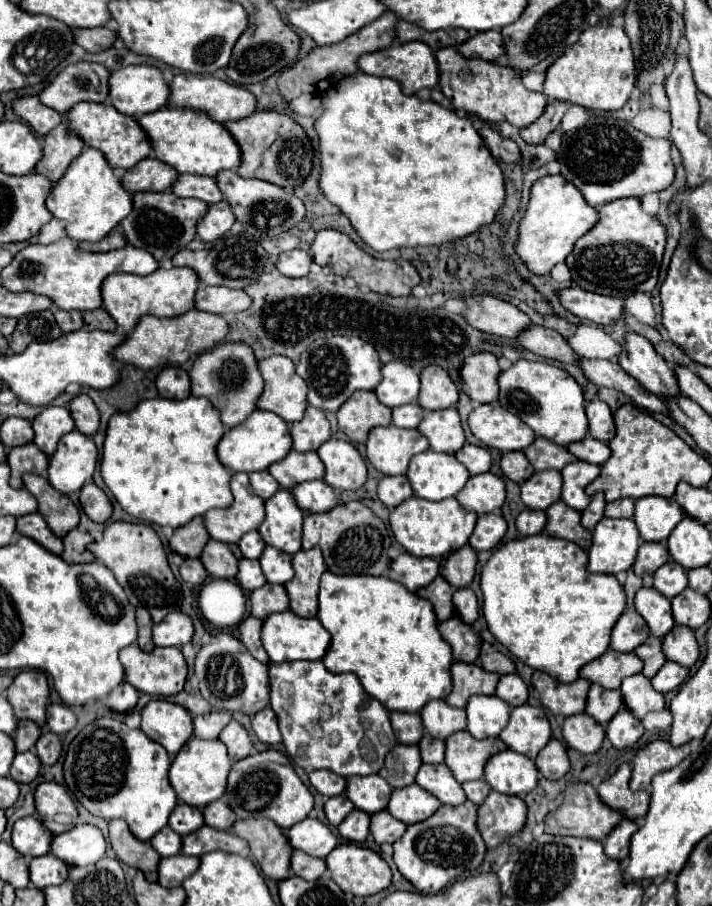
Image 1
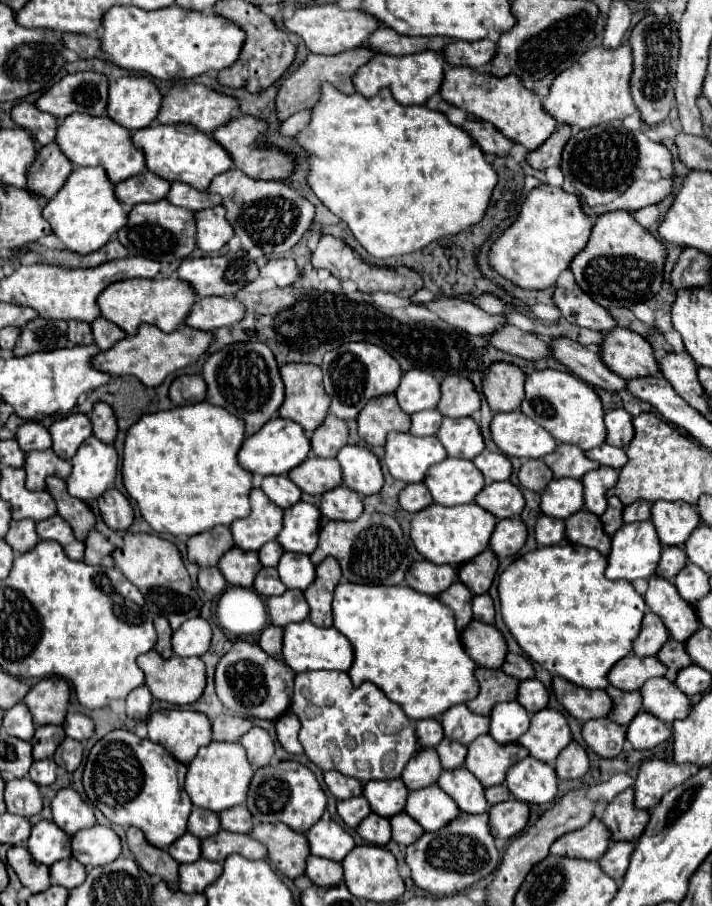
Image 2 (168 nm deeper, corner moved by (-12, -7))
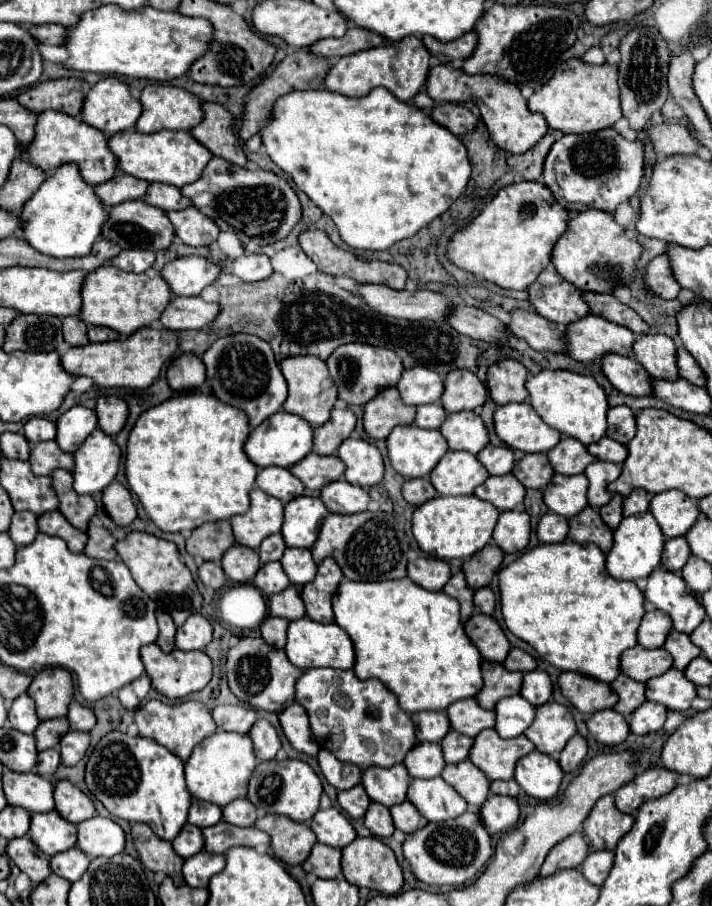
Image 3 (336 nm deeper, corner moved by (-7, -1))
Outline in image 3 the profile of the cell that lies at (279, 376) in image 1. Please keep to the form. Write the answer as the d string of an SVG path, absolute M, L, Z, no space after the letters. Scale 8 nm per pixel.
M303 355L303 357L291 357L291 359L283 359L279 363L285 381L289 385L289 397L283 403L283 409L289 413L295 413L299 417L303 417L305 421L309 421L313 427L319 427L323 423L329 421L331 417L331 409L337 401L337 387L331 381L327 363L319 357L311 357L311 355Z

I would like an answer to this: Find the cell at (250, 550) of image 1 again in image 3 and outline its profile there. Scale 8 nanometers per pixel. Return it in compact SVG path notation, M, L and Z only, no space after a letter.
M277 533L277 535L271 535L267 537L261 547L259 547L259 555L261 555L261 563L269 563L269 561L279 561L283 557L283 551L287 549L283 537Z

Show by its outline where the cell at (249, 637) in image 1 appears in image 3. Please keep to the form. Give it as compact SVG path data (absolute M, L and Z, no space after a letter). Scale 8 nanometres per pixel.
M267 617L261 625L261 637L277 649L283 649L287 643L287 625L289 621L283 617Z

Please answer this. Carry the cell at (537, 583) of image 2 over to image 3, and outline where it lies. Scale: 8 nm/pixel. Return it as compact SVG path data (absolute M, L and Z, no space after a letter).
M575 541L537 545L499 571L501 611L507 629L533 645L535 651L551 665L563 671L577 671L599 681L609 679L605 683L611 683L613 677L621 673L621 653L637 645L637 629L641 617L645 615L645 597L635 583L615 581L611 575L599 569L605 569L605 555L595 545L579 545Z

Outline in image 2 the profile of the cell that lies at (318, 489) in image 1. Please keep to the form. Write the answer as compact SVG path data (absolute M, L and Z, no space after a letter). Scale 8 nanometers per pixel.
M344 485L326 491L320 497L318 509L320 509L322 517L340 519L340 521L352 521L352 519L360 517L360 513L364 511L360 495Z

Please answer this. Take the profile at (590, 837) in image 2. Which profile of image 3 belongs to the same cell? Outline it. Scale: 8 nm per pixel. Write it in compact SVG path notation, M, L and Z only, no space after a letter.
M575 833L563 839L561 843L557 843L549 851L539 877L549 877L555 871L563 871L563 869L577 869L579 863L583 863L583 859L587 857L587 853L589 853L589 847L585 837L581 833Z

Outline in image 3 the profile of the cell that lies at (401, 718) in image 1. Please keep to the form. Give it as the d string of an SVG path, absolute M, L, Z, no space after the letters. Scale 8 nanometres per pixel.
M419 711L411 717L417 725L417 741L441 741L451 729L445 711Z

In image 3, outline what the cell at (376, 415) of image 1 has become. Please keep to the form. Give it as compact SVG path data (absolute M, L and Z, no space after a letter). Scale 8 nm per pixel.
M395 387L381 391L369 403L365 403L363 427L371 439L387 439L393 427L411 425L413 421L415 407L405 405Z

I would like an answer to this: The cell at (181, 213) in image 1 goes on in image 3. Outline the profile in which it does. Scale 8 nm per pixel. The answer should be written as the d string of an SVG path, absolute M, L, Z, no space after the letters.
M135 199L135 201L115 205L107 211L107 221L103 223L101 235L103 235L103 239L117 243L121 249L135 249L137 247L137 249L161 251L171 245L175 231L171 227L171 221L167 219L165 211L159 211L157 207L143 203L143 199Z

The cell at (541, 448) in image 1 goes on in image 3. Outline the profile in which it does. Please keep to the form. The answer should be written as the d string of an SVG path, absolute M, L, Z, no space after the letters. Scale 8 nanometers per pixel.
M563 437L561 443L557 443L547 453L547 457L555 473L561 473L561 475L579 475L585 471L589 463L595 461L595 457L589 455L587 447L573 437Z

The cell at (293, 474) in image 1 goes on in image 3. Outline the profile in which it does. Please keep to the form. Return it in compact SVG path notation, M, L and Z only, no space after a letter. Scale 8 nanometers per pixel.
M309 453L305 459L295 463L289 471L297 475L307 489L321 491L327 483L341 479L345 467L343 467L343 461L335 455L323 457L317 453Z

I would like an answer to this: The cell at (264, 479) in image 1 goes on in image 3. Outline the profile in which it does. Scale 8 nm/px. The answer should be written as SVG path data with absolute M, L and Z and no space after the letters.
M265 467L257 475L257 487L271 497L289 503L295 497L301 497L305 487L303 483L283 467Z

